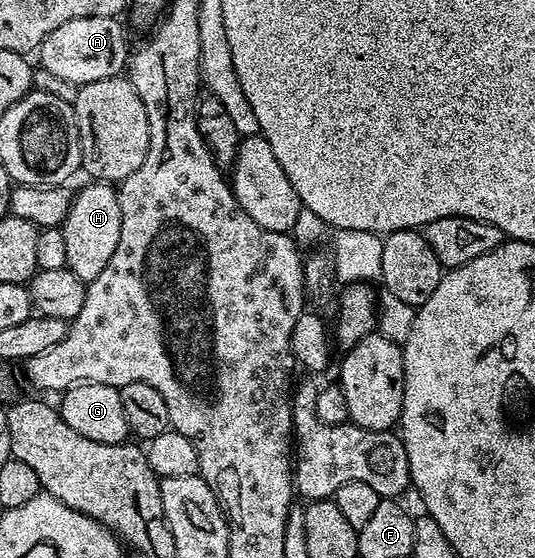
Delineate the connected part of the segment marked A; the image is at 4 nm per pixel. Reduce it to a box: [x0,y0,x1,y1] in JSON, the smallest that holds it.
[38,17,129,86]

